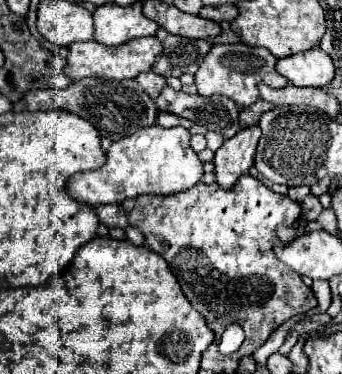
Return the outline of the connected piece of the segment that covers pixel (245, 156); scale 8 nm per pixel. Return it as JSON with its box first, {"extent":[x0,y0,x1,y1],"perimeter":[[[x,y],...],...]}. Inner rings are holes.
{"extent":[214,125,260,189],"perimeter":[[[258,125],[240,129],[238,135],[224,141],[224,145],[214,155],[216,165],[216,183],[222,189],[230,189],[240,175],[248,173],[254,163],[256,145],[260,139]]]}

